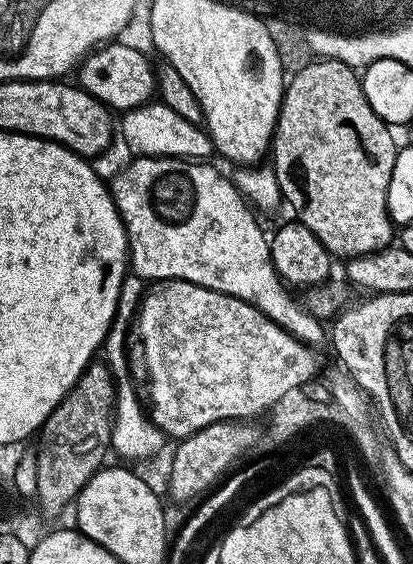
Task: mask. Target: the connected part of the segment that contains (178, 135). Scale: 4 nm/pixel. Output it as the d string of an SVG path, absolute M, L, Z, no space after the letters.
M146 101L120 116L119 139L134 151L134 156L205 161L210 158L209 154L214 154L212 139L198 124L183 121L164 101L152 102Z

